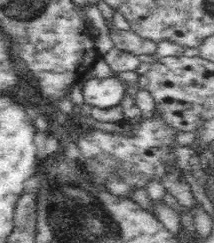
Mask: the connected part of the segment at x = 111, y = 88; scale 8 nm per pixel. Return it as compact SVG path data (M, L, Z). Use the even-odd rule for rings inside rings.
M92 77L85 80L82 91L85 103L99 107L99 109L111 109L117 107L127 93L127 82L119 77Z

